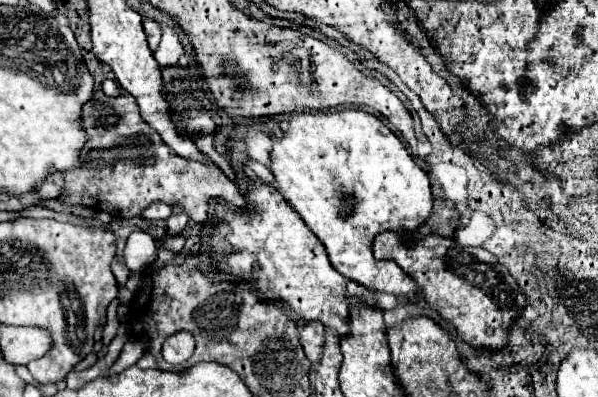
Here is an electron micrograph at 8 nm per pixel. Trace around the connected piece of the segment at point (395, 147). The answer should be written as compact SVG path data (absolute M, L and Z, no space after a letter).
M361 109L293 115L293 119L285 127L285 133L275 139L271 153L271 171L275 175L273 185L277 187L277 191L291 207L295 207L305 225L325 245L331 265L341 275L367 289L385 291L395 297L417 297L417 293L421 293L419 287L415 287L413 279L399 265L395 265L393 261L373 259L375 235L385 231L413 235L433 211L433 195L427 173L419 165L415 165L399 137L393 135L379 119Z

